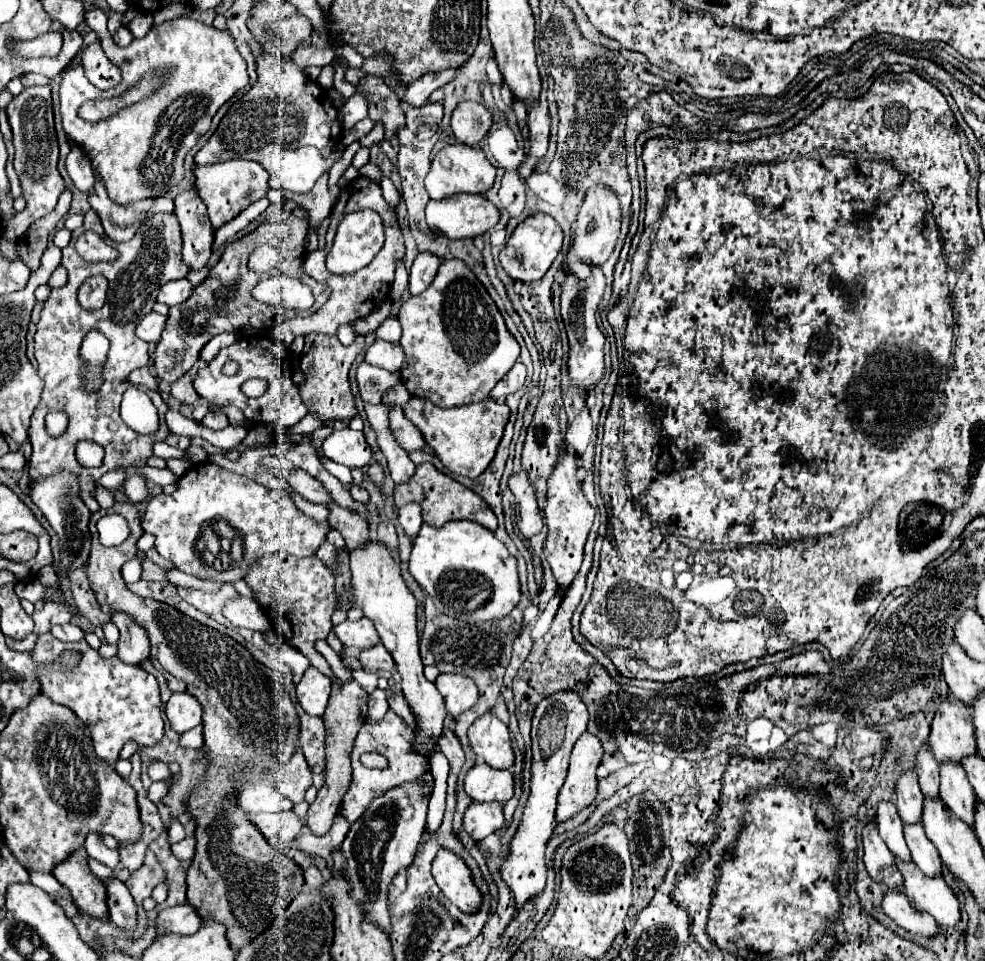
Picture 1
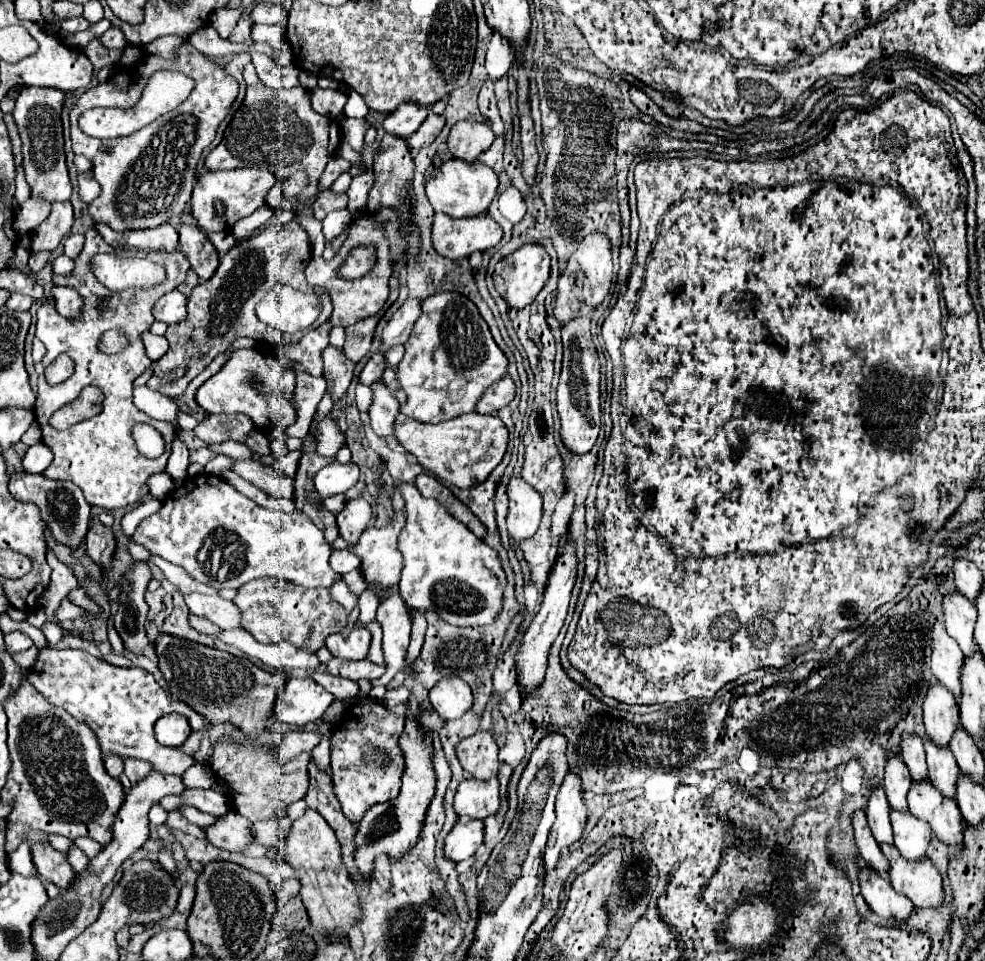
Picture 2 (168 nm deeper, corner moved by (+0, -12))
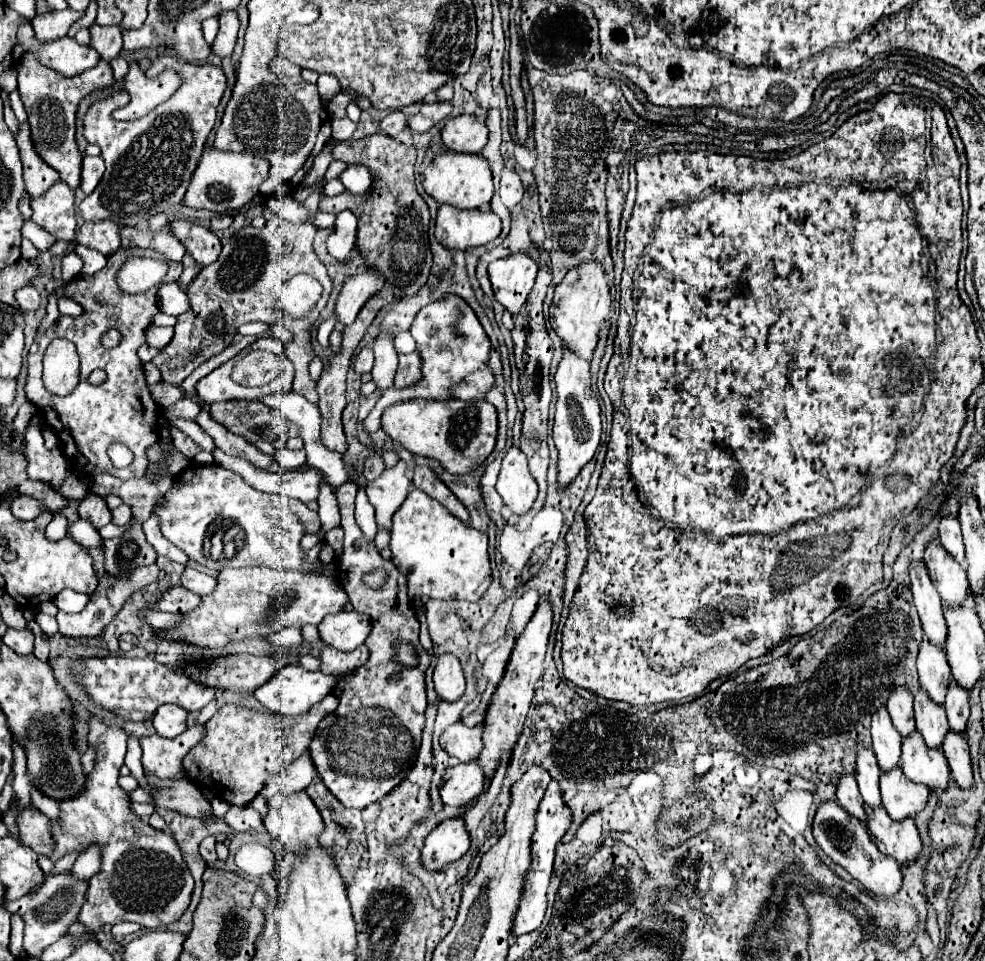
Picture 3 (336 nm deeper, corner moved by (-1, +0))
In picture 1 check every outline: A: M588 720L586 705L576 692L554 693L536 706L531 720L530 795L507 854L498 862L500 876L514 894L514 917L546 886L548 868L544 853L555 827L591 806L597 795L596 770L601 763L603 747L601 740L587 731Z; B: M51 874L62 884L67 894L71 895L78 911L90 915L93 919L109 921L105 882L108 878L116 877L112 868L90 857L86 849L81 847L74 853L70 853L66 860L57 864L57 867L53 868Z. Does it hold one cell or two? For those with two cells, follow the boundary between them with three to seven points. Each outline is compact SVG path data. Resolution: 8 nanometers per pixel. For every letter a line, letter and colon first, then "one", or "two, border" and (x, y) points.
A: two, border (587, 731), (577, 738), (569, 755), (566, 775), (556, 796), (554, 821), (557, 824)
B: two, border (89, 856), (87, 858), (89, 869), (104, 883)

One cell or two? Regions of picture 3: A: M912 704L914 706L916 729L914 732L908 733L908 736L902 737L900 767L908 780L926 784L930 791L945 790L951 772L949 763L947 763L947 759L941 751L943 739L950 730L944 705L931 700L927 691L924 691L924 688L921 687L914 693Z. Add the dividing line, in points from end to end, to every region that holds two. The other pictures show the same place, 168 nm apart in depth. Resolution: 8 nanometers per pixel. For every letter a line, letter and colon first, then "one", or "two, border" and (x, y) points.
A: two, border (916, 728), (927, 744), (940, 749)

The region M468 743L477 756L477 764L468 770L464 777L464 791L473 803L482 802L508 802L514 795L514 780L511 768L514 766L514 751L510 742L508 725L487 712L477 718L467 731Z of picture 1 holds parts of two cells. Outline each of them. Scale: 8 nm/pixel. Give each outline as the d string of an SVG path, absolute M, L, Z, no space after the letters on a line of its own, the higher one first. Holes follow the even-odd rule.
M491 712L480 716L469 726L467 738L479 761L494 769L513 768L515 758L508 725Z
M477 761L464 777L464 791L473 803L508 802L514 795L512 771L494 769L483 761Z

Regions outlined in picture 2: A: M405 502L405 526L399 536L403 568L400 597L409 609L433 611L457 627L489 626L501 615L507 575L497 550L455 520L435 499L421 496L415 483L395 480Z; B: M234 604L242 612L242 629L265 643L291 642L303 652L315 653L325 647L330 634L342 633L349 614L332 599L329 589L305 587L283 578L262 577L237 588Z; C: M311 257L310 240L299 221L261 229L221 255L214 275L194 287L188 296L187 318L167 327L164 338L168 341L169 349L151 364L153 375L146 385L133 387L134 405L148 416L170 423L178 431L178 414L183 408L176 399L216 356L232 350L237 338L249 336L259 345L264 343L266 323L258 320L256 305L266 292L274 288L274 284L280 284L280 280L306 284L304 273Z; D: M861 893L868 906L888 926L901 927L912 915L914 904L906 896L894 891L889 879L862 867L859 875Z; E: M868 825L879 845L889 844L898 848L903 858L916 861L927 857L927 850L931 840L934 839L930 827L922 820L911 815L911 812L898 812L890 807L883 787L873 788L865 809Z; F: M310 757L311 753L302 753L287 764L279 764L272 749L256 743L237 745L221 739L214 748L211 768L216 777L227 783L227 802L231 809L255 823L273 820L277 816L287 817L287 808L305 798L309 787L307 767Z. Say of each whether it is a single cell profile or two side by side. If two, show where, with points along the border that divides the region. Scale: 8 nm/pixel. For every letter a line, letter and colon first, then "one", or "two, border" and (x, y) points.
A: one
B: one
C: two, border (144, 385), (160, 392), (175, 400)
D: one
E: two, border (891, 809), (889, 819), (893, 845)
F: one

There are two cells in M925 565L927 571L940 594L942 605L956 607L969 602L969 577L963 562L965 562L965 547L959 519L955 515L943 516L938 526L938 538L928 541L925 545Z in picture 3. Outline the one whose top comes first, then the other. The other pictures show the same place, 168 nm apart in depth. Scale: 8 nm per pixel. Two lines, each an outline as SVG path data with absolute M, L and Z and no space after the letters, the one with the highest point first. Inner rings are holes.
M955 515L943 516L938 526L938 540L955 560L965 562L965 547L959 519Z
M938 538L925 545L925 565L940 594L942 605L956 607L969 602L969 577L963 563L955 560L939 543Z

